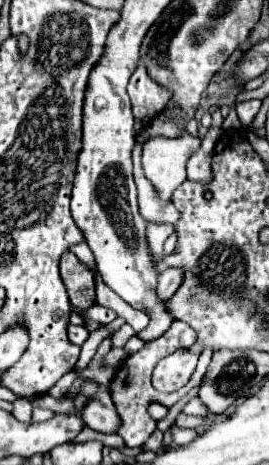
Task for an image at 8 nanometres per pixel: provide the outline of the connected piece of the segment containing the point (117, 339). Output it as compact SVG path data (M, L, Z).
M124 323L124 325L112 335L112 345L114 345L114 347L124 347L124 343L126 343L132 335L134 335L134 329L132 329L128 323Z

